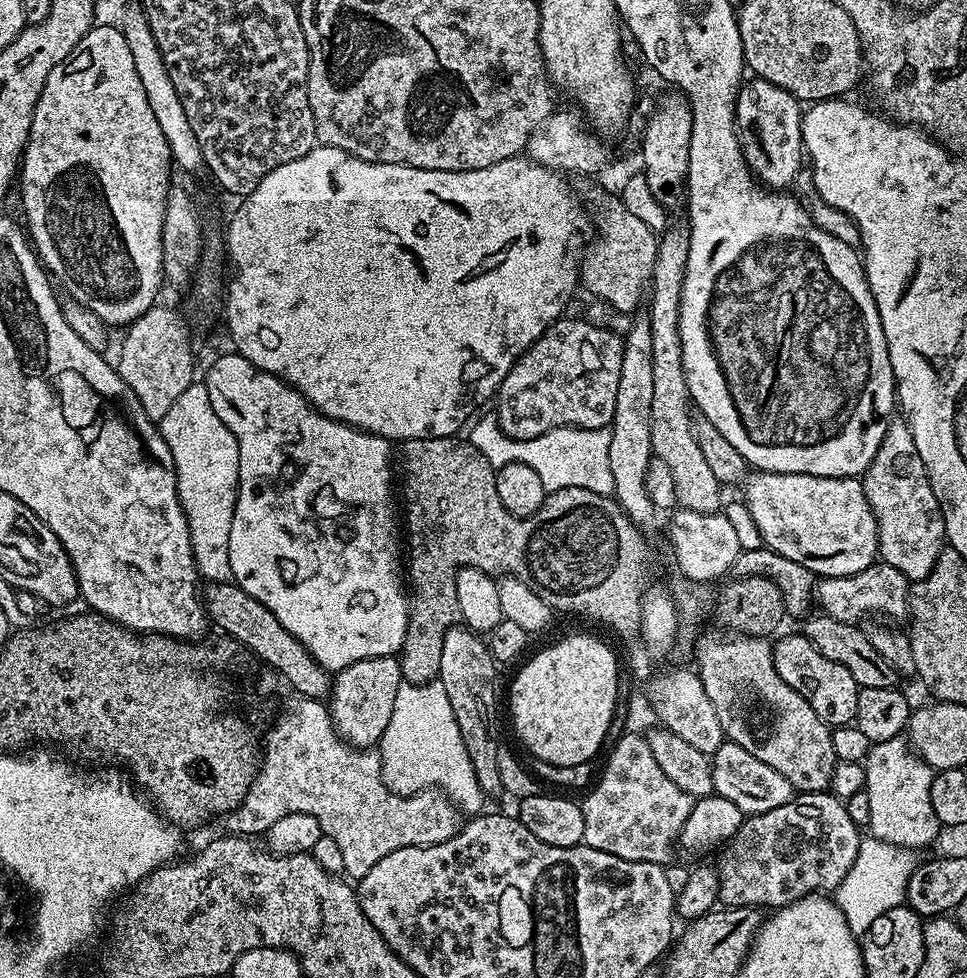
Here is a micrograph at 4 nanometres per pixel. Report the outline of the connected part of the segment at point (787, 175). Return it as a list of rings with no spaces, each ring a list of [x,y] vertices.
[[[745,79],[736,95],[736,137],[753,177],[769,190],[787,189],[800,172],[800,160],[802,164],[806,156],[801,102],[772,82]]]

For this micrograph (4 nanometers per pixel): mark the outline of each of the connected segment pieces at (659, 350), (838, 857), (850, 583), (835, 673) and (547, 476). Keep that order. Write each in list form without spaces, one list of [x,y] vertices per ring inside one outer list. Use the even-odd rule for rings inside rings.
[[[672,224],[658,236],[660,245],[650,285],[652,305],[646,309],[650,322],[650,338],[654,346],[654,402],[650,402],[650,442],[653,456],[662,458],[662,462],[670,466],[677,505],[686,510],[719,512],[722,508],[722,485],[718,478],[714,478],[714,473],[710,471],[710,466],[698,447],[698,438],[694,438],[692,433],[693,413],[688,412],[690,397],[682,366],[682,346],[678,334],[678,310],[682,298],[686,258],[690,248],[688,229],[687,225]]]
[[[828,790],[802,792],[793,795],[782,806],[774,806],[774,810],[748,816],[719,853],[720,861],[715,861],[714,867],[720,879],[719,903],[730,908],[775,910],[794,904],[809,894],[831,893],[854,864],[862,839],[860,832],[861,829],[847,814],[845,801]]]
[[[873,562],[869,568],[849,576],[825,576],[815,581],[814,604],[825,616],[859,625],[865,618],[887,618],[889,621],[908,616],[908,590],[910,582],[894,566]]]
[[[803,634],[784,636],[780,641],[775,641],[772,644],[772,658],[774,670],[778,670],[778,678],[782,678],[790,690],[798,690],[798,694],[810,704],[824,724],[839,726],[855,721],[861,687],[854,682],[846,666],[830,662],[826,654],[818,654],[818,650]]]
[[[491,415],[478,420],[471,425],[470,443],[486,454],[486,462],[490,462],[493,468],[501,468],[510,462],[522,462],[538,473],[538,478],[542,478],[542,486],[548,492],[563,488],[585,488],[594,490],[594,494],[613,495],[614,474],[610,474],[612,434],[608,428],[553,428],[551,432],[543,432],[541,436],[529,440],[515,440],[500,427],[494,426]]]

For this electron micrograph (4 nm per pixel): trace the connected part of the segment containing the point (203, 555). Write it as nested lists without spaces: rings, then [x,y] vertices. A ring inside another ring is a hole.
[[[194,382],[175,399],[174,406],[166,416],[158,421],[158,427],[166,446],[170,446],[170,454],[174,458],[176,471],[176,489],[182,510],[186,514],[186,522],[190,526],[190,542],[194,550],[196,568],[205,581],[214,584],[226,584],[232,580],[230,570],[230,526],[234,522],[236,509],[236,489],[240,486],[240,455],[238,442],[234,434],[214,414],[214,406],[210,406],[210,394],[206,394],[206,386],[202,382]]]

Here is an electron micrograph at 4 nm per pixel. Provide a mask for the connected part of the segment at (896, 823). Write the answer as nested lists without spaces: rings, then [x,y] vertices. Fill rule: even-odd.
[[[903,737],[872,744],[862,761],[865,772],[864,789],[868,794],[870,816],[867,829],[873,839],[897,847],[920,850],[942,830],[934,808],[930,806],[930,786],[934,770],[909,750]]]

